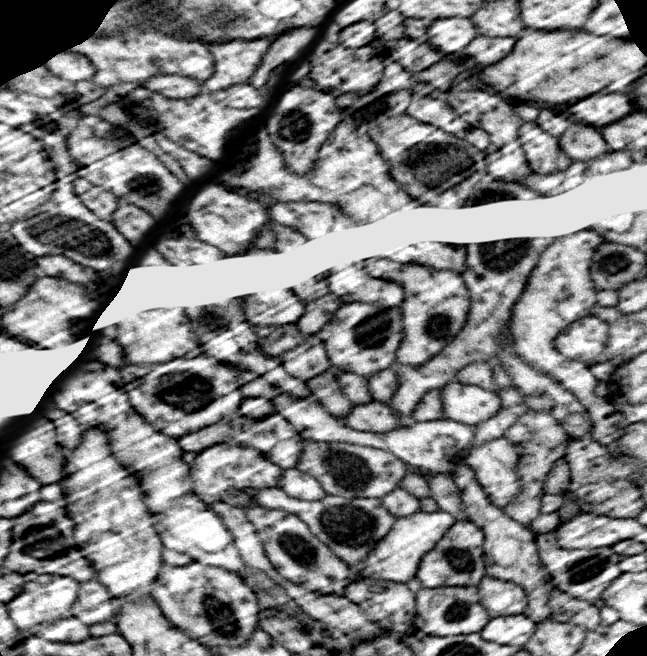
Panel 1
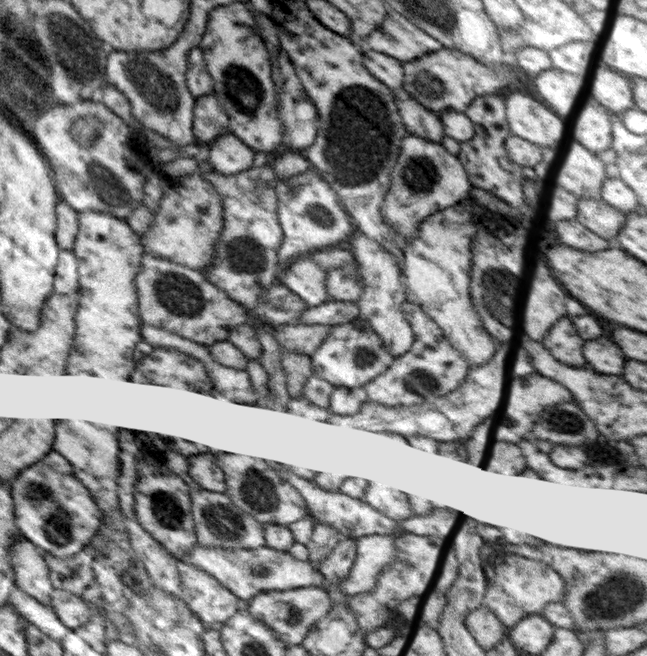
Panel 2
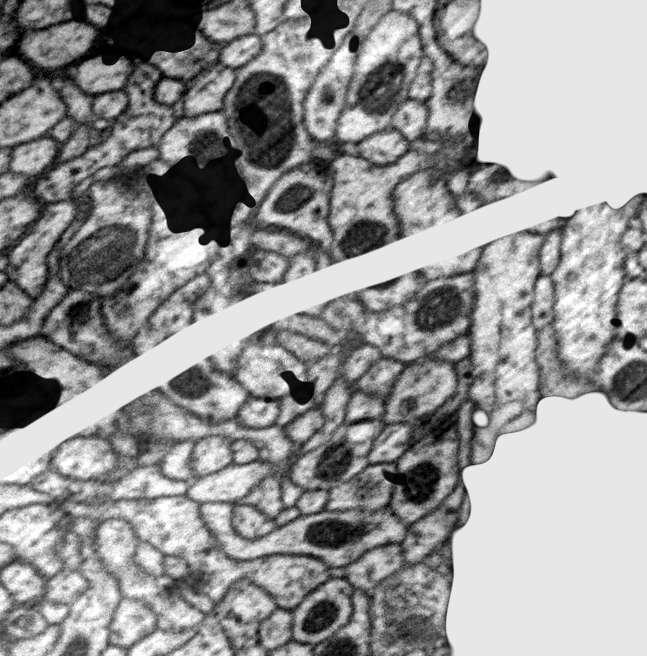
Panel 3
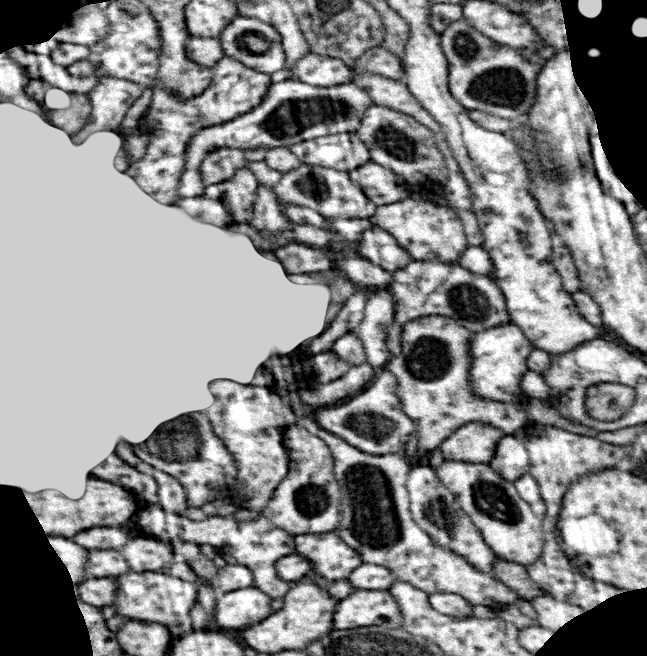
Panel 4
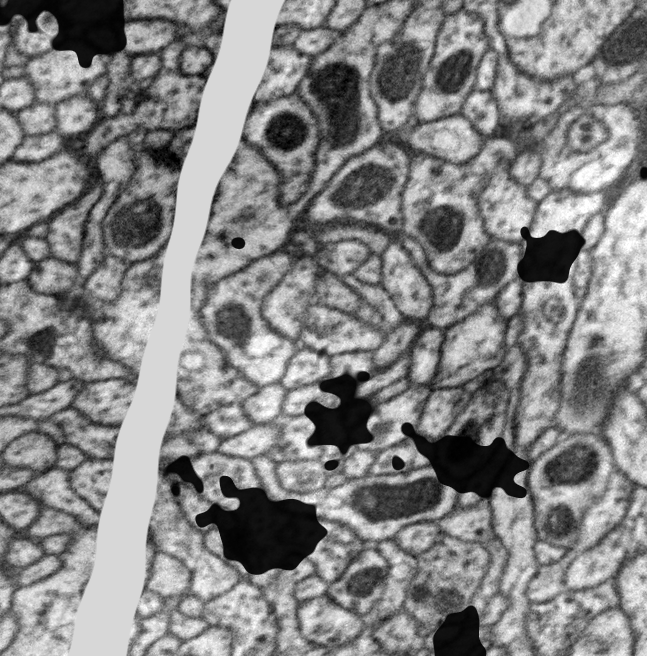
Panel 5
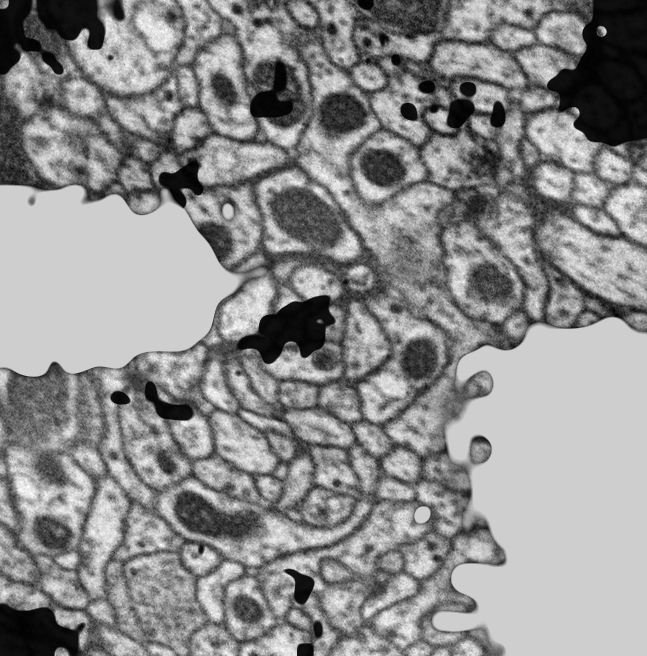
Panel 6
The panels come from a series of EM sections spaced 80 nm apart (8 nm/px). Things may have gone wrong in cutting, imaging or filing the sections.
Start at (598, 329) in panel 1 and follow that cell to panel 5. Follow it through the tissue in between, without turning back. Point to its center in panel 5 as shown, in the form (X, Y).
(114, 402)

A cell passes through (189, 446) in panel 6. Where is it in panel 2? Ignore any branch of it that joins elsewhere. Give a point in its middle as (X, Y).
(203, 469)

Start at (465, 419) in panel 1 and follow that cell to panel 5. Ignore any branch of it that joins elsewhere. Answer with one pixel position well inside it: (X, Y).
(265, 406)

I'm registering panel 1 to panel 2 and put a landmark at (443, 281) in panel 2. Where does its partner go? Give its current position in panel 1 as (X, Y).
(374, 196)

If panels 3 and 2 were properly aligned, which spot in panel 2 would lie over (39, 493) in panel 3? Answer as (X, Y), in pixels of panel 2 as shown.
(518, 544)

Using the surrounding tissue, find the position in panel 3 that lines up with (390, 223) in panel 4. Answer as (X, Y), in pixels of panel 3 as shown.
(392, 404)

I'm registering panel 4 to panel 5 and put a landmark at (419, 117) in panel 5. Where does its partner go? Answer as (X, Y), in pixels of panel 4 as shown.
(446, 472)

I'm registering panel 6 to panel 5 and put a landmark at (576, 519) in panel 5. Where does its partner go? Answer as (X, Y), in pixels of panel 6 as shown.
(39, 522)

